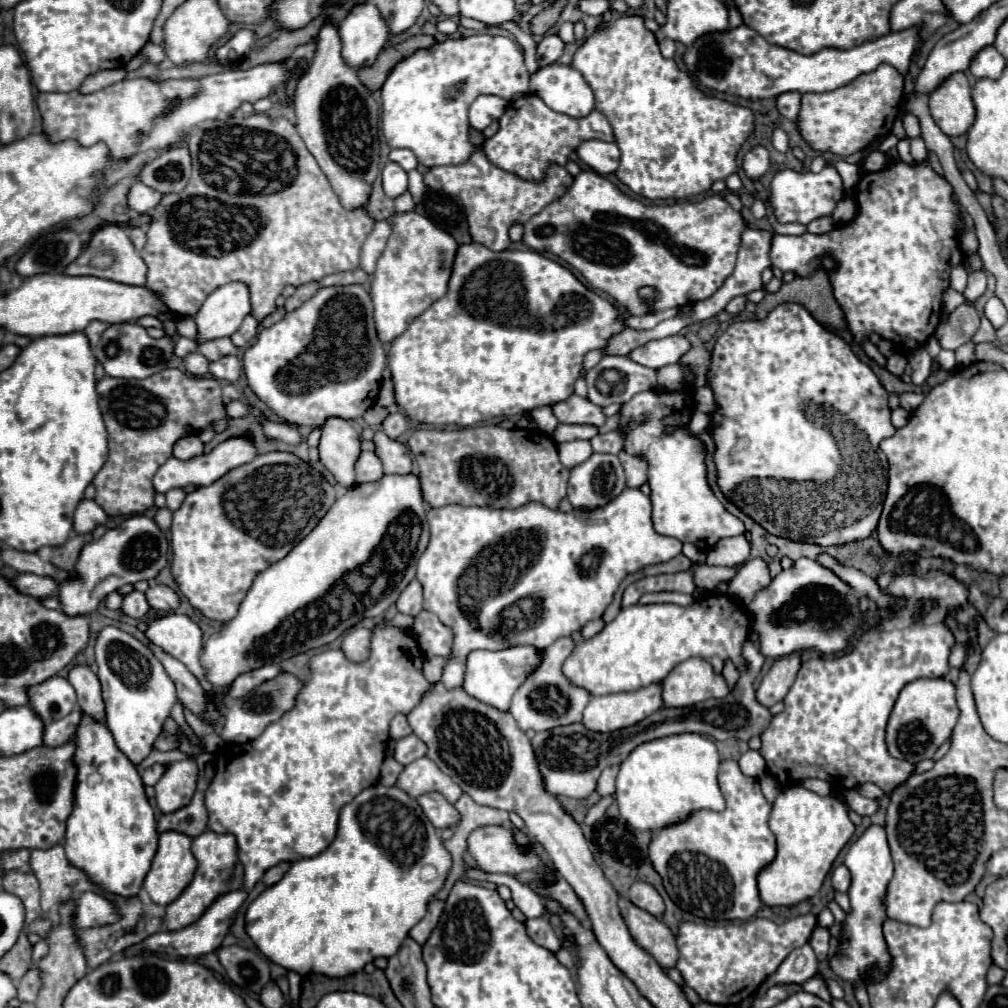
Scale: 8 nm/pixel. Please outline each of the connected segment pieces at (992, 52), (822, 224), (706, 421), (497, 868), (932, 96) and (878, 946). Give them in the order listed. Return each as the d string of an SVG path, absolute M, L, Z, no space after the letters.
M987 45L987 47L983 47L983 49L971 59L969 71L971 71L971 75L975 75L977 79L983 79L983 77L997 79L997 77L1003 73L1005 65L1007 65L1007 59L1005 59L993 45Z
M821 217L821 219L815 219L813 223L809 223L809 225L807 225L807 231L813 233L813 235L825 235L825 233L829 233L833 227L835 227L835 223L833 223L831 217Z
M694 409L689 423L689 430L694 433L705 433L709 429L710 423L711 420L708 414Z
M497 825L475 829L467 839L467 853L475 859L479 869L507 875L537 869L547 859L539 843L533 843L529 853L521 853L513 841L513 831Z
M965 73L949 75L935 91L929 93L929 111L937 127L947 137L959 137L975 121L971 85Z
M871 825L847 851L845 865L851 871L851 887L847 891L851 911L845 913L845 919L841 923L841 939L839 939L839 951L837 955L829 957L831 971L851 983L869 987L875 983L871 973L879 971L881 975L887 975L891 971L891 955L887 951L887 943L883 939L883 923L887 919L885 915L885 893L887 885L893 877L893 861L887 845L887 835L881 825Z

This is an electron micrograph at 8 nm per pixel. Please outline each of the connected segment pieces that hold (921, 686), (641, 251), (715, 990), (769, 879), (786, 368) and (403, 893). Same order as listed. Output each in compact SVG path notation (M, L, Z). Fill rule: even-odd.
M917 679L907 683L891 711L887 723L887 749L891 757L919 763L931 759L933 753L949 739L959 717L955 701L955 685L947 679Z
M581 171L563 197L543 207L539 215L533 215L525 223L523 243L539 253L547 251L557 255L575 267L593 289L605 291L633 315L645 315L647 305L637 297L637 289L643 285L653 285L661 293L655 301L655 309L685 307L711 297L733 273L743 229L745 221L741 213L737 213L721 195L707 195L699 203L683 201L673 205L645 205L625 195L605 177L593 171Z
M797 915L793 919L787 919L785 925L777 925L769 919L749 919L743 923L731 923L731 925L699 925L699 923L691 923L691 921L683 921L679 925L679 933L677 933L677 951L679 951L679 959L677 959L677 971L681 973L685 985L689 985L705 1003L713 1003L713 1005L721 1005L721 1007L731 1007L741 1003L745 997L753 995L759 985L777 971L777 967L787 959L787 955L805 945L813 933L813 929L817 927L817 917L815 915Z
M801 785L785 787L779 793L779 797L773 803L771 815L769 815L769 827L771 827L773 835L777 837L777 857L771 865L767 865L759 873L759 879L757 879L759 881L759 893L761 893L761 899L765 905L769 905L769 907L795 905L795 903L801 903L801 901L813 897L821 889L823 879L827 877L835 857L839 855L839 851L845 847L845 843L851 839L851 835L855 831L855 825L851 823L847 813L849 813L849 807L847 807L845 799L839 795L821 797L821 795L801 787Z
M781 303L761 321L755 319L755 321L731 323L713 347L711 373L713 373L713 377L711 377L713 393L715 393L715 399L719 403L719 411L713 415L713 423L715 423L715 427L713 427L715 463L717 463L717 471L719 471L717 483L719 483L721 491L725 493L725 497L729 501L733 501L739 509L743 509L759 525L763 525L769 533L779 535L779 537L787 537L787 539L793 539L793 541L805 541L805 543L817 543L821 547L843 545L843 543L849 543L849 541L867 539L877 527L881 507L883 507L883 499L885 499L885 489L887 489L887 457L879 449L879 443L895 433L895 427L891 425L891 409L887 405L889 393L885 391L885 387L881 385L877 375L869 369L869 365L861 363L857 359L857 355L851 351L851 347L839 335L827 331L821 323L817 323L805 307L801 307L799 303ZM835 435L847 435L843 461L841 461L841 451L837 447Z
M381 783L371 785L367 789L363 789L351 803L343 805L341 813L339 813L339 829L337 829L337 837L333 839L333 843L319 855L311 857L311 859L299 859L291 865L291 869L285 873L285 877L265 889L247 909L245 913L245 925L247 925L247 933L253 939L253 943L259 947L259 951L263 955L267 955L273 963L297 971L299 975L307 975L307 973L321 973L327 977L345 977L349 973L357 973L361 971L367 963L371 963L375 957L391 957L395 955L395 951L401 947L403 939L409 935L409 929L419 923L427 911L427 903L433 899L433 895L443 887L447 871L451 867L451 855L447 853L447 849L443 847L443 841L439 837L439 833L435 831L435 827L429 823L429 819L423 815L419 803L415 799L411 799L403 789L399 787L383 787Z

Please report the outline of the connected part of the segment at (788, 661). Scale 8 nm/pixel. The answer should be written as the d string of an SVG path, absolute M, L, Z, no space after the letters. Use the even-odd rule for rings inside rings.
M791 653L775 659L757 689L757 701L765 707L783 701L791 683L795 681L795 675L799 673L799 667L801 667L801 653Z

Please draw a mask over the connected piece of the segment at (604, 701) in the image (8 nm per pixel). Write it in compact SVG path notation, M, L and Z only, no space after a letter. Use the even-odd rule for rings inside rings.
M653 683L629 693L591 697L581 723L589 731L617 731L643 721L647 715L659 711L661 705L661 685Z

